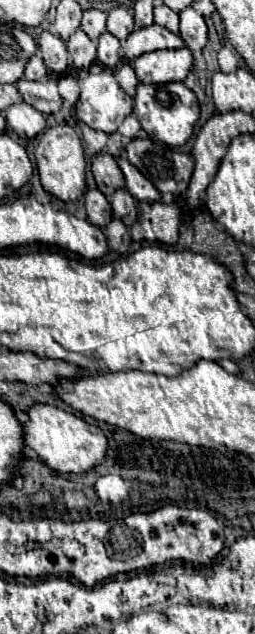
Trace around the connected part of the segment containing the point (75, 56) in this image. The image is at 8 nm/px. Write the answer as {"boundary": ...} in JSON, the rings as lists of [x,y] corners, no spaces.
{"boundary":[[[80,28],[66,40],[66,48],[76,68],[90,68],[96,60],[96,42],[92,42]]]}

